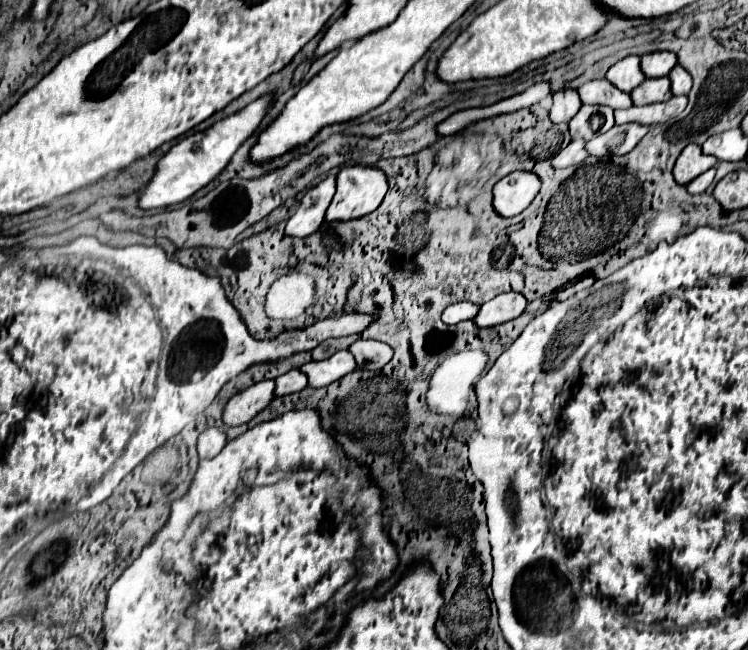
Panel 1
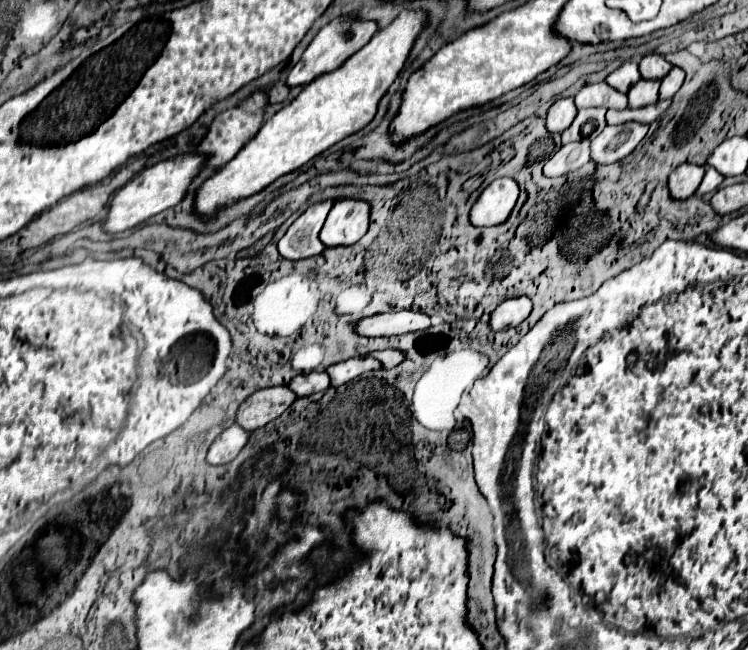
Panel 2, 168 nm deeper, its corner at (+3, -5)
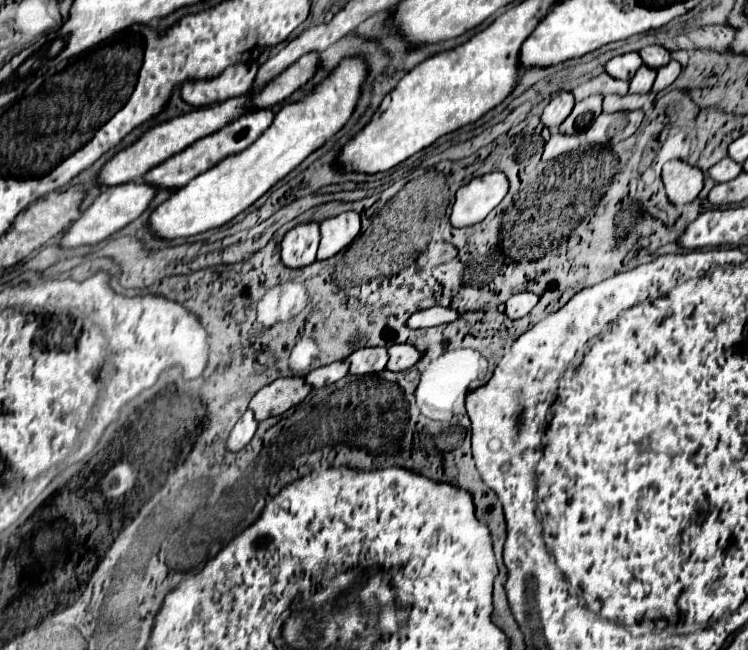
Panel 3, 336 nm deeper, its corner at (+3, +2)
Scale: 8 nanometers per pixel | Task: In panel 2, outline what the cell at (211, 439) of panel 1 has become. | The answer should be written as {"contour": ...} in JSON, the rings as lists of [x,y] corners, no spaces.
{"contour":[[[234,423],[226,431],[222,431],[222,435],[212,443],[208,451],[208,463],[212,465],[230,463],[244,449],[244,445],[248,443],[248,437],[250,433],[246,433],[238,423]]]}

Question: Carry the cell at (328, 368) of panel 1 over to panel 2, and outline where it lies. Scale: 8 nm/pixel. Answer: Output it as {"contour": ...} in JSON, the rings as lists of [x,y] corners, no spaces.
{"contour":[[[362,355],[362,357],[352,357],[348,361],[330,365],[326,371],[332,379],[332,387],[340,387],[340,385],[352,381],[354,377],[358,377],[366,371],[376,371],[376,369],[382,369],[382,363],[378,363],[378,359]]]}

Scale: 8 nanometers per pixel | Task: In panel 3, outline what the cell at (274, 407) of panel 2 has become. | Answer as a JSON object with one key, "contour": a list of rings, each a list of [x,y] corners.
{"contour":[[[298,376],[278,378],[272,384],[264,386],[260,392],[256,392],[248,408],[254,412],[254,418],[262,422],[270,416],[278,416],[288,408],[300,404],[310,394],[310,390],[312,388],[304,382],[304,378]]]}

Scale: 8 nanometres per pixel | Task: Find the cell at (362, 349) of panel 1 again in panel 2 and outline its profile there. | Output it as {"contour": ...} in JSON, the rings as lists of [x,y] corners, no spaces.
{"contour":[[[384,349],[384,351],[376,351],[376,353],[370,353],[374,359],[378,359],[384,369],[392,369],[396,365],[400,365],[404,361],[404,353],[398,351],[398,349]]]}

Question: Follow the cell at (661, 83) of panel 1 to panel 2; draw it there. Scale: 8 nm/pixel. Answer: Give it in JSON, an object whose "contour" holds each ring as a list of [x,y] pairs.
{"contour":[[[640,79],[630,91],[628,91],[628,107],[638,109],[638,107],[646,107],[658,101],[658,87],[660,81],[658,79]]]}

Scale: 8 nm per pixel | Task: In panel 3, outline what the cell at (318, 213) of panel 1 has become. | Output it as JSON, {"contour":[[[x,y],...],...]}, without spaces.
{"contour":[[[302,222],[294,226],[282,240],[282,262],[288,268],[302,268],[316,260],[320,242],[318,222]]]}

